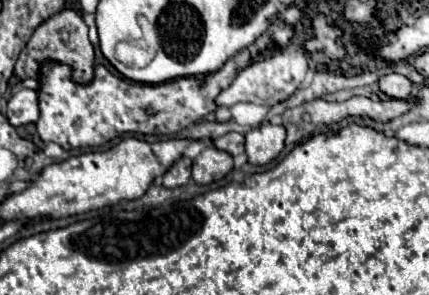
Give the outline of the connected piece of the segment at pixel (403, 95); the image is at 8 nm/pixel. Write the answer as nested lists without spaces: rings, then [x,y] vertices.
[[[393,72],[393,74],[385,74],[379,78],[379,90],[389,98],[407,100],[407,98],[411,98],[413,84],[405,76]]]

